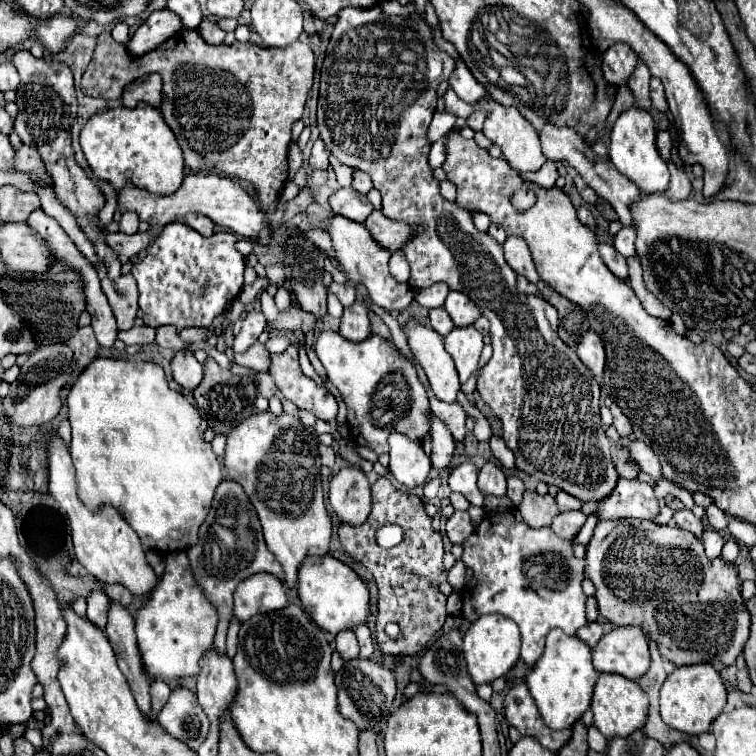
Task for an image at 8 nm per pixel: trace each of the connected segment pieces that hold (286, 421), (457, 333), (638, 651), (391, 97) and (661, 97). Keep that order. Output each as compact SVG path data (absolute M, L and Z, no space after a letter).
M269 411L265 413L253 413L249 419L241 421L229 435L227 435L227 447L225 447L225 467L229 473L229 479L243 485L245 493L249 495L261 527L265 535L265 543L269 551L277 557L277 561L283 567L285 583L289 589L297 587L297 573L301 563L307 557L325 557L329 553L331 543L331 517L325 509L323 501L323 487L321 487L321 459L319 459L319 441L313 433L309 433L299 417L293 415L279 415L273 417Z
M455 327L445 339L445 351L453 357L459 381L467 383L467 379L479 367L479 357L483 351L483 335L473 327Z
M613 627L593 649L593 667L637 681L649 669L649 643L639 627Z
M347 7L347 9L343 9L339 13L339 21L335 25L335 31L333 31L333 37L331 37L331 45L329 45L329 49L325 53L323 67L321 67L321 89L319 89L319 103L317 103L317 127L321 131L321 139L323 139L325 147L333 153L333 157L339 159L339 163L369 173L375 189L383 197L383 215L385 217L395 219L395 221L403 221L403 223L407 223L407 225L411 225L415 229L415 237L409 239L403 245L403 249L401 249L405 253L405 259L407 259L409 267L411 267L409 287L413 291L417 291L417 289L425 289L425 287L431 287L431 285L443 281L443 283L449 285L449 289L461 291L461 293L469 295L471 301L475 305L479 305L479 309L483 311L483 315L489 319L489 323L491 323L491 339L493 339L493 357L483 367L483 375L477 381L477 391L479 391L481 399L489 405L489 409L499 417L499 421L503 425L503 441L515 453L515 459L517 459L515 467L519 471L523 471L523 473L539 479L539 481L545 481L547 485L555 485L555 487L571 493L573 497L577 497L581 501L601 501L601 499L605 499L613 491L619 475L617 475L617 471L613 467L613 447L611 447L605 431L597 431L599 425L601 425L601 419L599 419L599 385L597 385L595 377L581 363L581 359L577 357L577 353L573 353L573 349L569 349L559 339L559 335L557 335L559 317L557 317L555 307L549 305L541 295L525 295L525 293L517 291L517 287L515 287L517 273L505 261L503 247L495 239L491 239L487 233L481 233L473 225L471 213L467 209L463 209L457 203L451 203L451 201L447 201L447 199L441 197L441 193L439 193L439 181L433 179L431 167L427 163L427 155L429 155L429 147L431 147L429 141L427 141L427 127L429 127L429 123L433 119L433 113L435 113L435 107L437 107L437 99L439 99L437 87L439 87L441 81L449 79L453 67L455 67L455 59L437 49L437 45L433 41L433 33L427 27L427 23L425 23L423 17L383 17L379 7L373 7L373 9Z
M653 77L651 79L651 103L655 109L659 111L667 111L667 101L665 101L665 93L663 93L663 85L661 85L661 79Z

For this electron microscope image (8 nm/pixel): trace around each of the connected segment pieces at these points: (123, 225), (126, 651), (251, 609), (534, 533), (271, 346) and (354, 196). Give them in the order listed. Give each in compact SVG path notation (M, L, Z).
M131 211L123 213L123 217L119 221L119 231L127 233L127 235L133 235L133 233L137 233L137 227L139 227L139 217Z
M111 603L109 613L107 613L107 625L105 625L105 635L117 655L117 663L127 677L131 685L131 693L137 701L137 707L145 717L153 717L153 707L151 707L151 695L149 695L149 679L143 675L141 669L141 657L137 653L137 641L135 641L135 625L131 613L119 605Z
M255 573L237 585L233 615L245 621L257 613L277 611L287 605L283 583L269 573Z
M517 509L509 513L497 513L497 515L485 515L485 519L479 523L479 527L473 531L473 535L463 543L463 563L473 569L473 577L463 589L463 609L461 615L469 623L479 619L487 613L497 613L503 617L513 619L521 629L521 659L527 665L533 665L545 647L545 635L549 629L559 627L567 635L575 635L579 627L587 623L585 617L585 593L581 591L583 581L583 567L585 561L577 559L573 555L571 541L565 541L553 533L551 527L531 529L525 525Z
M273 335L273 337L267 341L267 349L269 349L271 353L281 353L281 351L287 349L287 345L289 345L289 339L283 337L283 335Z
M343 187L343 189L335 191L329 197L329 205L331 205L333 213L343 215L351 221L359 221L359 223L363 223L367 219L367 215L373 211L371 203L365 201L353 187Z

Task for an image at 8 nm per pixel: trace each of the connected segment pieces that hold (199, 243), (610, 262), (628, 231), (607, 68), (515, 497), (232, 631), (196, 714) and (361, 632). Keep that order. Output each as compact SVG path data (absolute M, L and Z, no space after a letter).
M169 223L163 227L159 237L149 245L149 253L143 261L135 263L131 273L139 285L139 307L143 309L143 321L151 327L159 325L173 325L177 331L185 327L209 327L217 315L221 315L239 295L243 287L243 269L245 257L237 251L239 237L229 231L213 233L211 237L201 237L195 229L185 223Z
M599 243L599 255L603 259L603 263L607 265L607 269L619 277L619 279L627 279L627 263L625 257L621 257L611 245L607 243Z
M623 227L623 229L615 235L615 249L617 249L621 255L625 255L625 257L635 255L635 239L637 239L635 233L637 233L637 231L635 231L633 227Z
M613 43L605 53L603 53L603 77L613 83L621 85L629 79L631 71L635 69L637 55L629 45L625 43Z
M515 475L507 477L507 497L509 497L515 505L521 503L523 491L525 491L525 485L523 485L523 481L521 481L519 477L515 477Z
M235 617L230 620L230 625L227 631L227 655L229 655L229 657L235 655L235 647L237 647L238 643L240 626L241 623Z
M185 687L171 693L167 705L157 715L157 721L171 737L183 741L193 751L197 751L209 735L209 717L197 703L195 693Z
M359 625L359 627L355 629L355 635L357 635L359 647L361 647L361 657L363 657L363 659L371 659L373 653L375 653L375 645L373 645L369 627L367 627L367 625Z

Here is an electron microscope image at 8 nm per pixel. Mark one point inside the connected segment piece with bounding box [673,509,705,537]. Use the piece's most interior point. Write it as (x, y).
(685, 519)

